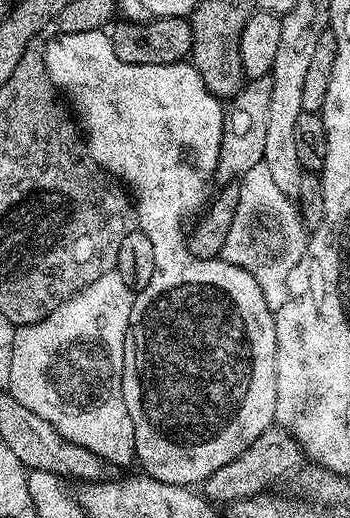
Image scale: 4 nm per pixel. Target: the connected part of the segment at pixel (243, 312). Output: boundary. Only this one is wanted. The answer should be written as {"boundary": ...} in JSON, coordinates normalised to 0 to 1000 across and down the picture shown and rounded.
{"boundary":[[[169,66],[160,71],[157,85],[131,87],[129,93],[134,143],[146,160],[189,187],[206,210],[226,208],[220,232],[243,249],[249,288],[306,334],[326,346],[357,351],[391,396],[394,438],[420,454],[426,467],[437,467],[437,506],[446,515],[437,521],[437,537],[426,537],[426,552],[403,558],[380,579],[369,685],[360,693],[360,718],[351,734],[354,768],[389,834],[386,878],[394,894],[409,894],[406,909],[443,927],[526,938],[569,938],[597,915],[609,915],[620,900],[643,900],[643,892],[677,884],[686,873],[703,869],[706,859],[720,857],[731,842],[751,836],[751,828],[777,824],[780,784],[791,776],[791,737],[780,732],[780,674],[786,668],[780,602],[754,589],[746,552],[734,552],[729,539],[706,531],[700,521],[666,517],[654,506],[631,498],[606,502],[551,498],[529,469],[529,454],[523,456],[523,417],[511,409],[529,407],[534,394],[580,398],[597,386],[591,347],[597,351],[614,347],[614,313],[631,297],[643,208],[640,203],[626,203],[634,199],[609,180],[591,176],[591,168],[571,156],[554,127],[457,127],[449,131],[369,127],[346,120],[334,104],[317,98],[317,73],[306,66],[240,66],[234,69]]]}

